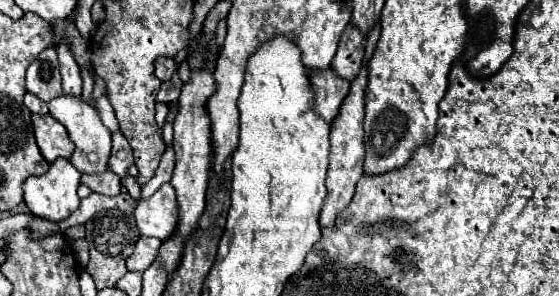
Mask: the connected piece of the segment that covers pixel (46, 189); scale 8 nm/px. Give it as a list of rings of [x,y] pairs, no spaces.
[[[55,160],[47,174],[31,176],[23,184],[23,200],[29,212],[37,218],[61,222],[79,208],[79,178],[81,174],[69,160]]]

